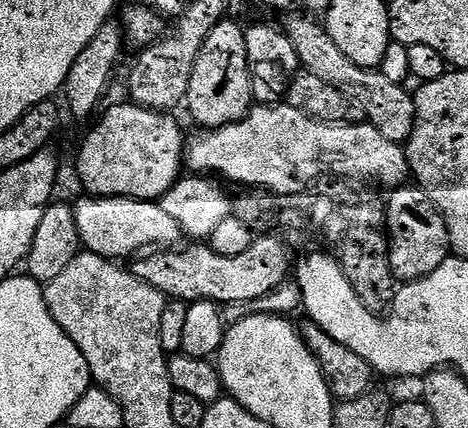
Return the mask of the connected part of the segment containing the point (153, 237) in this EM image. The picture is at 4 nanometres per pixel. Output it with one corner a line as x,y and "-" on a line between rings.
90,195
84,198
84,201
74,202
73,208
78,221
79,243
86,252
88,249
99,257
134,258
140,251
147,251
152,247
171,247
182,242
179,240
184,240
183,228
179,226
177,219
173,219
173,215
169,215
169,211
165,211
159,201

